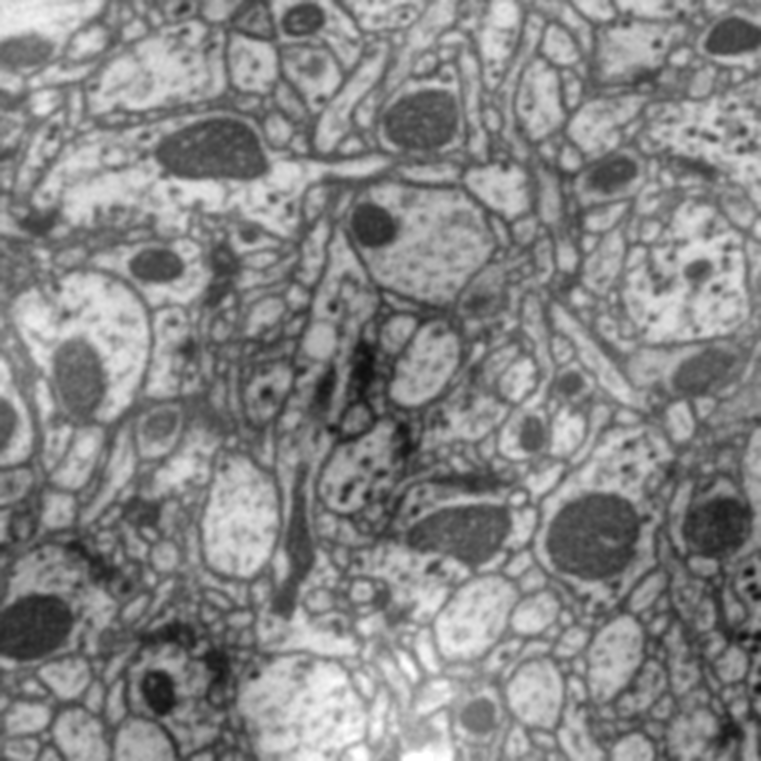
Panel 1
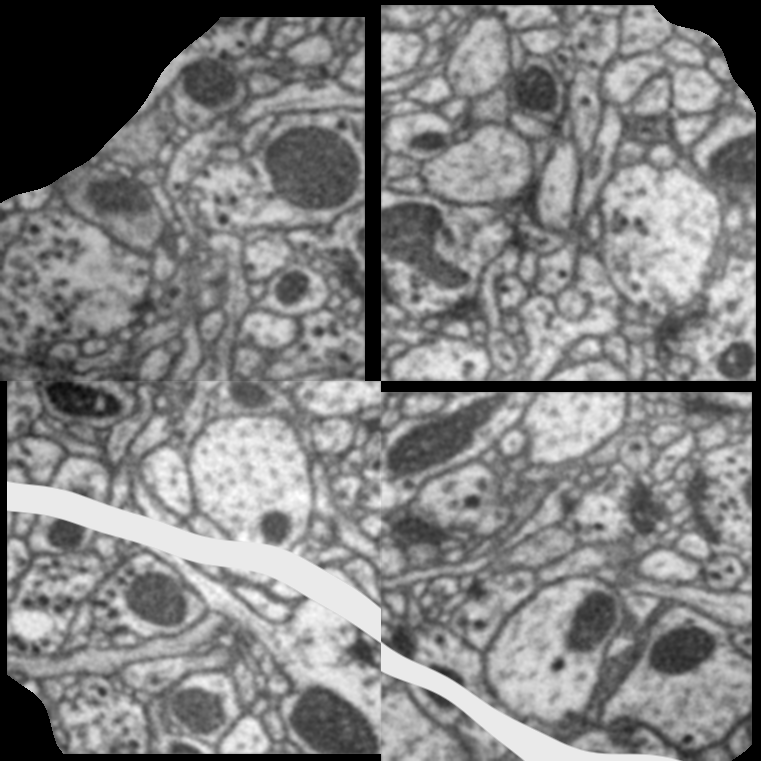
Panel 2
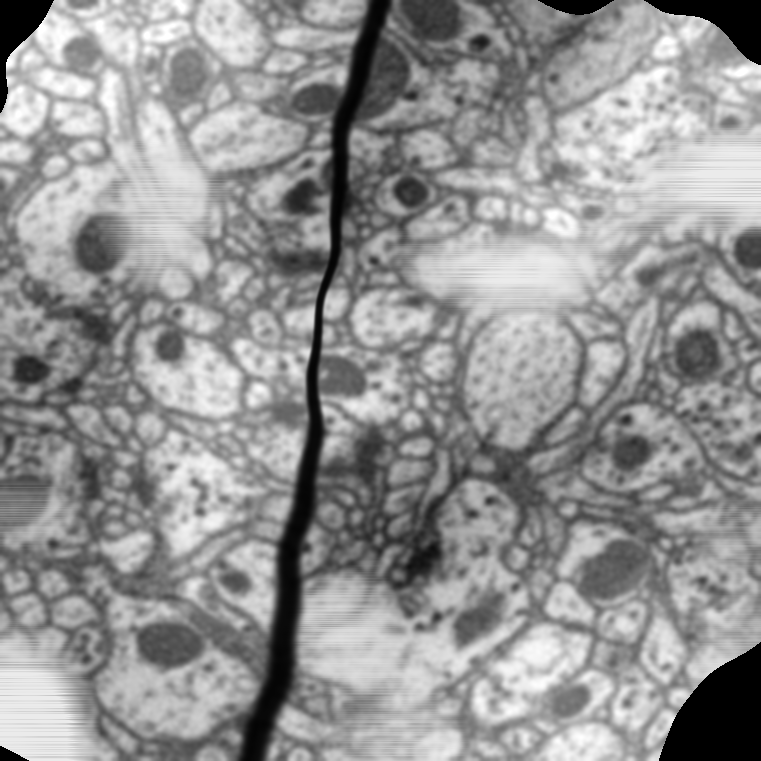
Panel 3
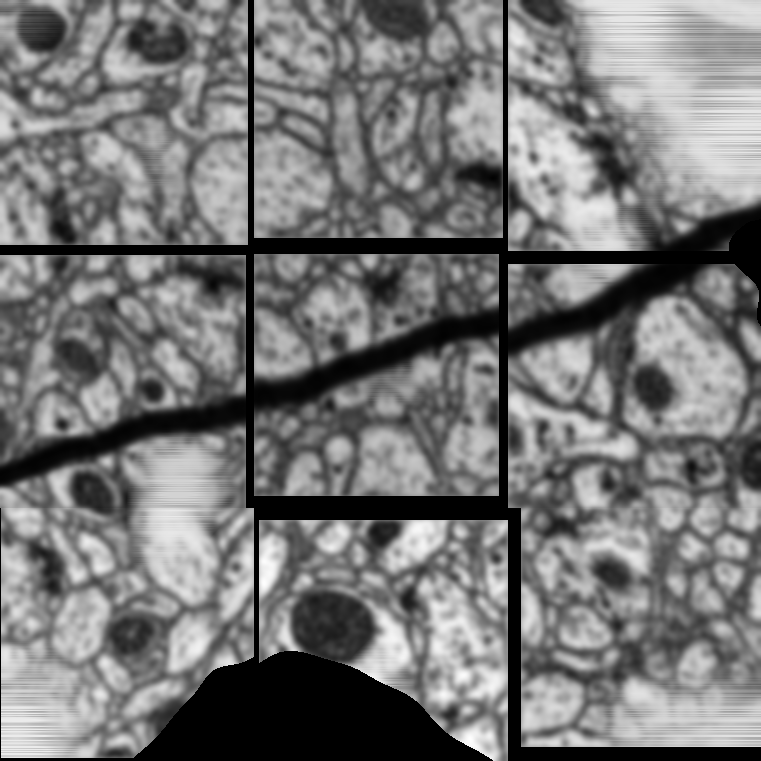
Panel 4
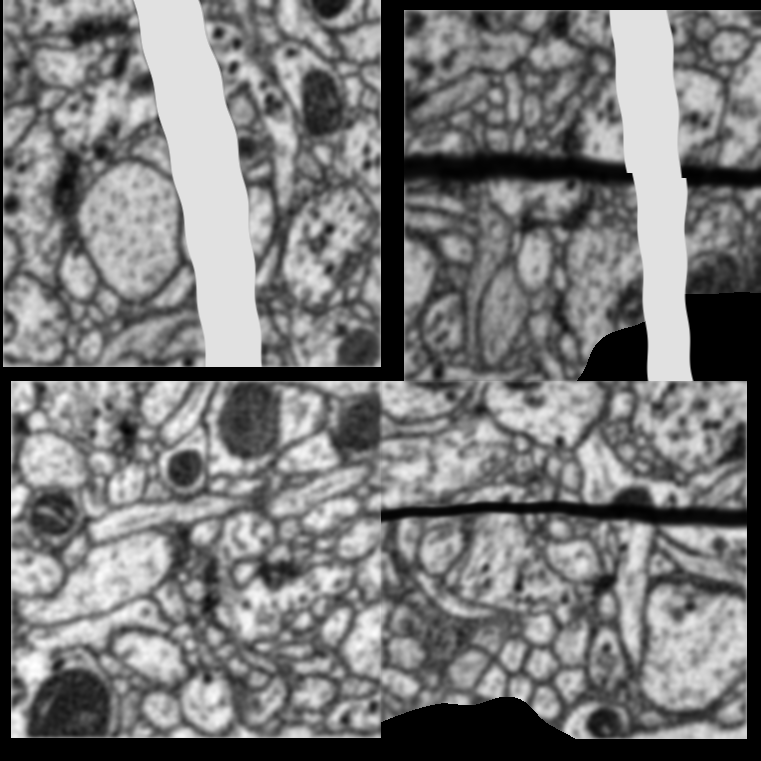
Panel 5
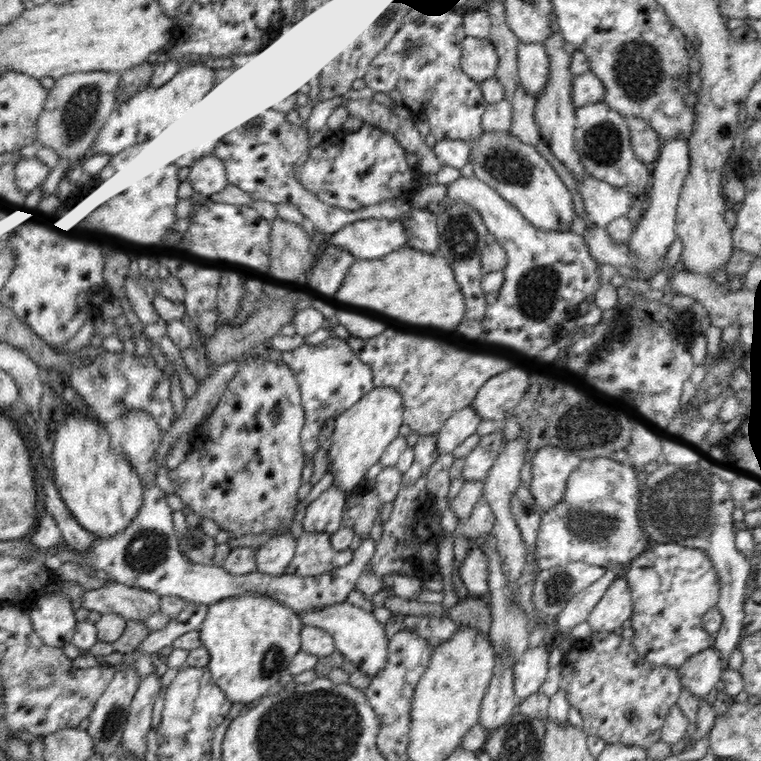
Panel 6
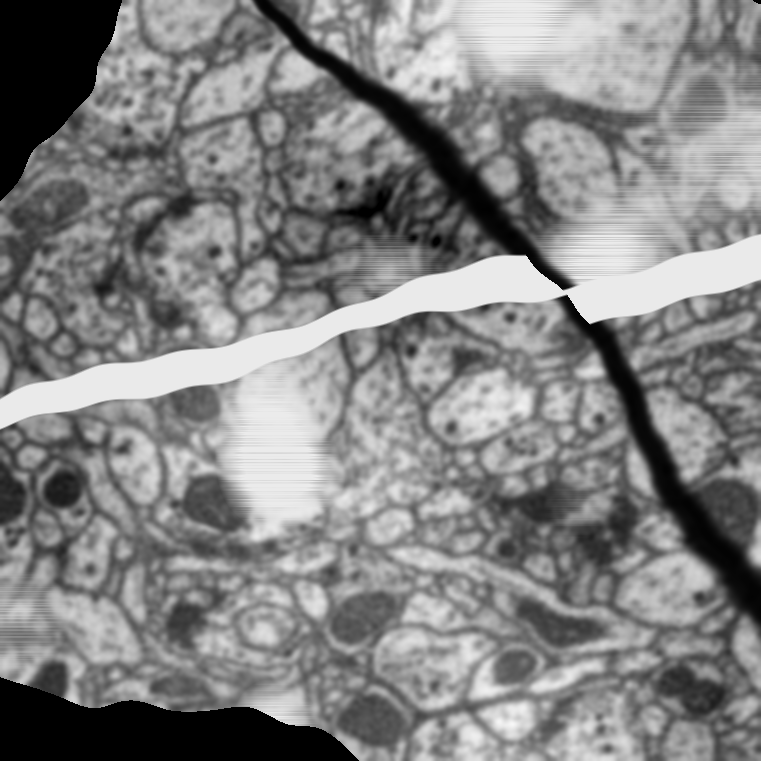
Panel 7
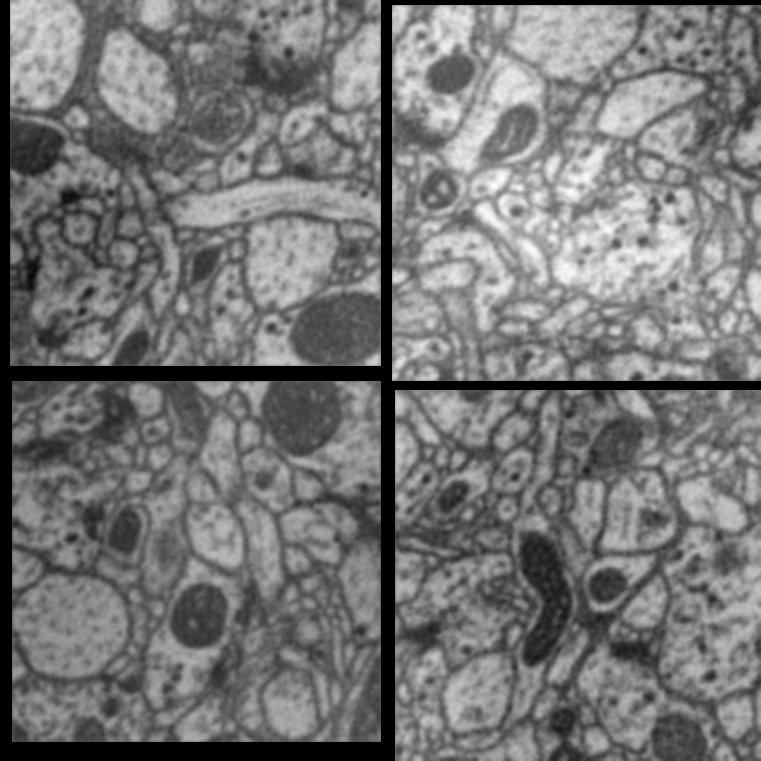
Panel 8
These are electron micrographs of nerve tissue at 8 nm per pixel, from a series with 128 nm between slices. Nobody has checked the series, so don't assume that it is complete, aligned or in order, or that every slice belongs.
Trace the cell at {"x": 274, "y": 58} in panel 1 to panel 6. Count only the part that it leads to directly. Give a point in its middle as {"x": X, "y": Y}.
{"x": 209, "y": 177}

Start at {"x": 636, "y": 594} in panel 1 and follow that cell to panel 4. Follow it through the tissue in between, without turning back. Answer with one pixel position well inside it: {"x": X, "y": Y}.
{"x": 76, "y": 570}

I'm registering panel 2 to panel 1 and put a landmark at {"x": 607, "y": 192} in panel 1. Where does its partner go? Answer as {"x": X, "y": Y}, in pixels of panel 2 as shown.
{"x": 88, "y": 391}

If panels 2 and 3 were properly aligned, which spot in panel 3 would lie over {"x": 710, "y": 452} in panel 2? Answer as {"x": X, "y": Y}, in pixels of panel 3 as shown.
{"x": 71, "y": 441}

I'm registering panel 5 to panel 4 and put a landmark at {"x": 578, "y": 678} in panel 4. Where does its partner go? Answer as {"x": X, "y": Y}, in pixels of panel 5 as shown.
{"x": 391, "y": 547}

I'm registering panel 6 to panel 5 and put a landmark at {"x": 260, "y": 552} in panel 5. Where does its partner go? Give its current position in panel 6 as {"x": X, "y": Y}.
{"x": 456, "y": 515}

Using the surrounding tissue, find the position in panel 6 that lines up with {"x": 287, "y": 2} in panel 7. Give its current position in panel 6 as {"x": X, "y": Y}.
{"x": 49, "y": 142}

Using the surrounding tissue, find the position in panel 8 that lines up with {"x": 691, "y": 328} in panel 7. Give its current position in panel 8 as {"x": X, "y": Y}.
{"x": 180, "y": 219}

